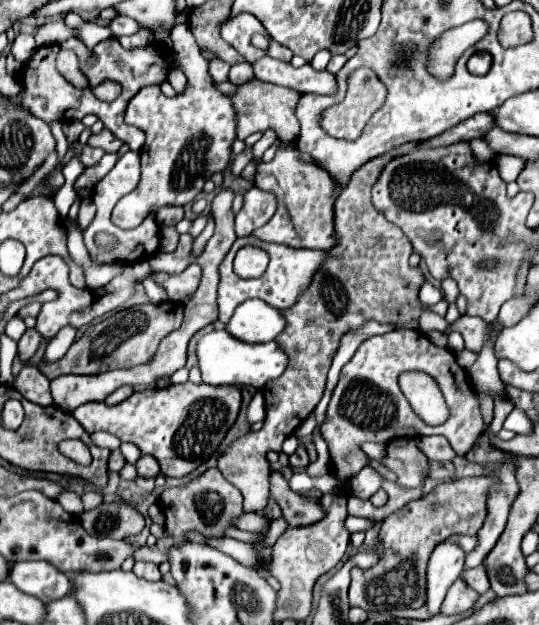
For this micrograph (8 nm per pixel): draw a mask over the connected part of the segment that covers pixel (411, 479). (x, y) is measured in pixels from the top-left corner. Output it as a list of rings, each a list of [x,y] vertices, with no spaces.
[[[392,439],[392,443],[386,445],[386,457],[380,463],[398,475],[396,483],[402,489],[414,489],[428,477],[426,455],[416,447],[414,439]]]

